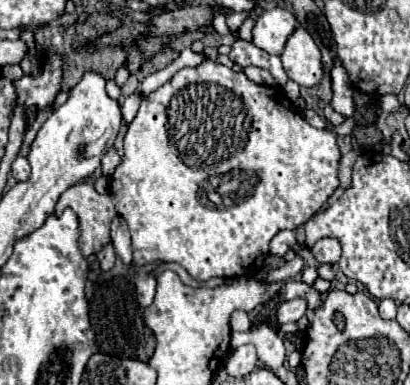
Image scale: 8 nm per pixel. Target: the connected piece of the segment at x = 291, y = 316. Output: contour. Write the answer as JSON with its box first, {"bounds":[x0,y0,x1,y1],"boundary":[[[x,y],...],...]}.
{"bounds":[276,298,308,324],"boundary":[[[294,298],[290,302],[280,304],[280,308],[276,312],[276,318],[278,318],[280,324],[284,324],[284,322],[298,322],[306,314],[306,310],[308,310],[306,300],[304,298]]]}

